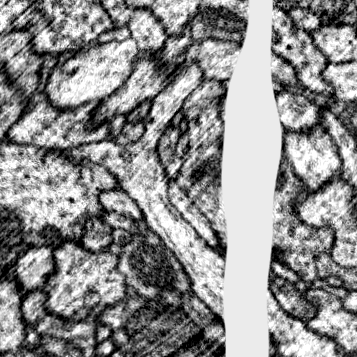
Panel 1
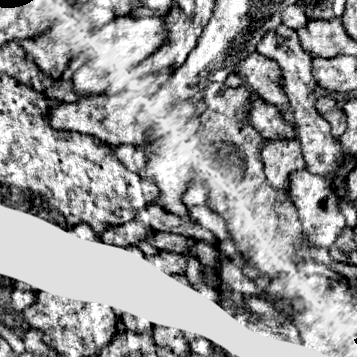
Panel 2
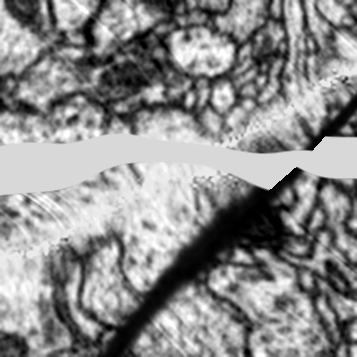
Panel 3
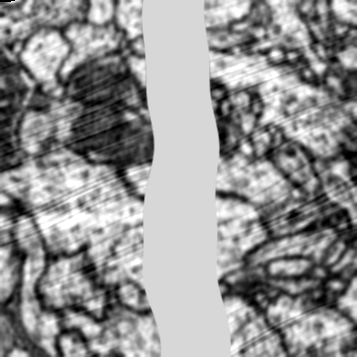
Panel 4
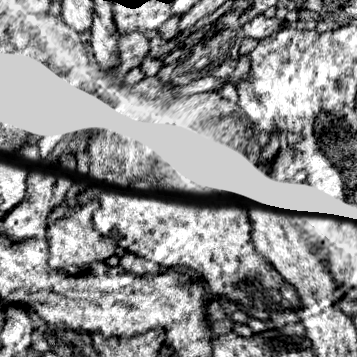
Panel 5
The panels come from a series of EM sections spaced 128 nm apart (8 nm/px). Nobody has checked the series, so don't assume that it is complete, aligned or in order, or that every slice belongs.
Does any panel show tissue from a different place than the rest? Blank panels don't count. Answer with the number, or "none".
none

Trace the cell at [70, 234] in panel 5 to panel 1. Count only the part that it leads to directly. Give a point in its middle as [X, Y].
[78, 279]

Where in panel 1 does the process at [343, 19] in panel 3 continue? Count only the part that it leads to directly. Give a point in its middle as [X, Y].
[308, 20]

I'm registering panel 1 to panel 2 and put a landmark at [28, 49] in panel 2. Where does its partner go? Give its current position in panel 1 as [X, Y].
[23, 48]

